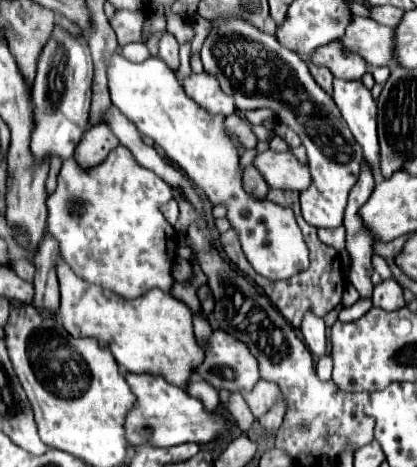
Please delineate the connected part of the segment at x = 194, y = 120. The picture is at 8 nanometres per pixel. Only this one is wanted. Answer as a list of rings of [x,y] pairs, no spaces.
[[[115,53],[107,77],[113,105],[137,125],[141,135],[151,137],[165,155],[187,173],[191,183],[203,191],[211,205],[223,205],[227,209],[225,217],[229,219],[231,229],[237,231],[241,249],[257,273],[269,279],[287,279],[309,267],[307,245],[291,207],[257,199],[245,191],[239,147],[227,133],[223,115],[213,115],[187,97],[175,73],[171,73],[159,57],[131,63]]]

